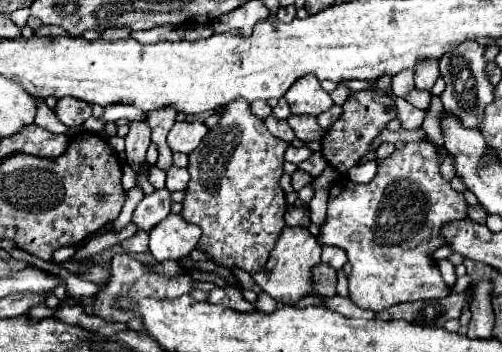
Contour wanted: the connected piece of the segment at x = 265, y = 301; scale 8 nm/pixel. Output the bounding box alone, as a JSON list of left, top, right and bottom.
[255,293,279,313]

